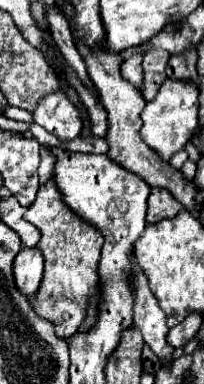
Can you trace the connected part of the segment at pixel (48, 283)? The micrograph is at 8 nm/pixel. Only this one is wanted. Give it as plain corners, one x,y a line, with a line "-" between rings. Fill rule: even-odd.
48,180
34,200
34,204
26,210
24,218
32,222
42,238
38,242
40,252
44,254
44,278
42,284
32,298
32,306
38,316
48,318
56,324
56,336
70,338
76,334
86,318
86,308
90,306
92,296
98,290
98,278
96,278
96,266
100,262
100,246
104,238
100,238
100,232
96,232
94,226
88,226
88,222
80,222
64,202
60,202
60,192
56,190
54,182

